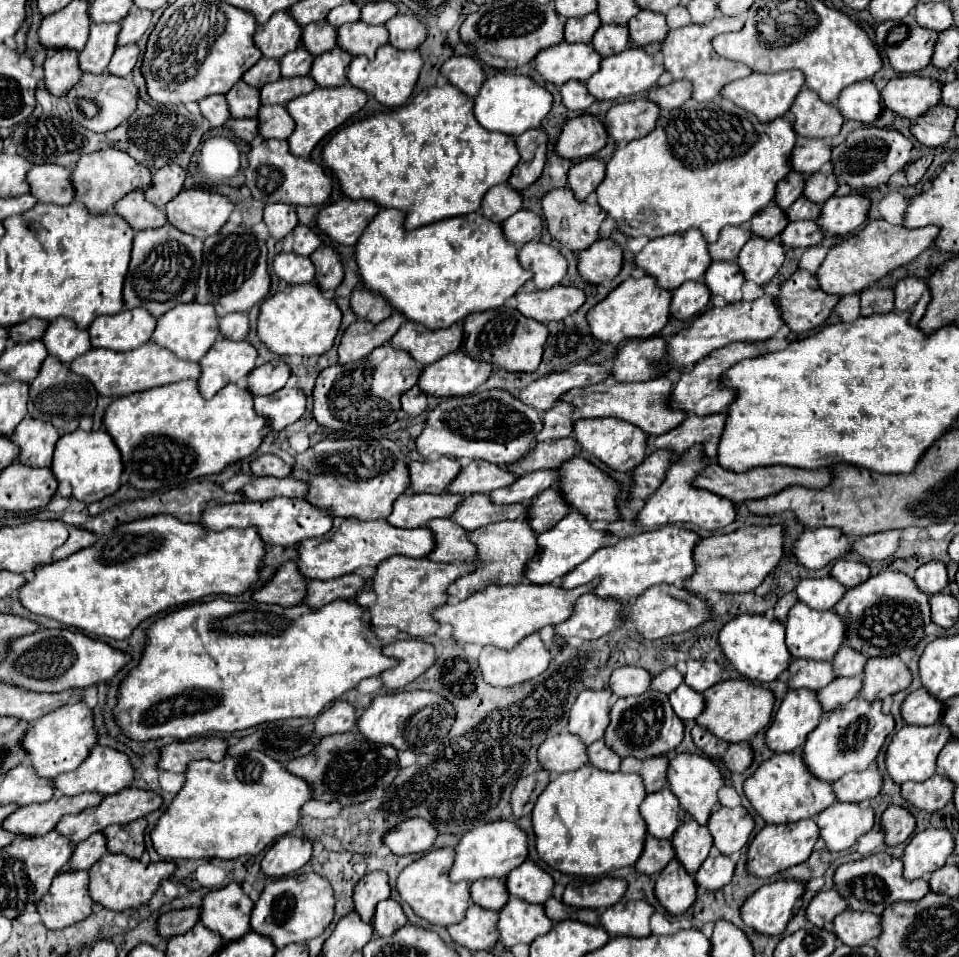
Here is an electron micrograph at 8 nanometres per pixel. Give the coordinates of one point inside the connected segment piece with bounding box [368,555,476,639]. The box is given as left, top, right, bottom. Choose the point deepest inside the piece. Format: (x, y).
(407, 590)

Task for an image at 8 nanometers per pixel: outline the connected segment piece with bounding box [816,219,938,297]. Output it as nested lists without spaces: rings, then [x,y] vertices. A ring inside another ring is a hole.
[[[884,219],[870,221],[864,229],[860,229],[858,233],[854,233],[852,237],[844,239],[840,245],[828,251],[824,263],[816,271],[816,281],[830,295],[842,297],[848,293],[858,293],[866,289],[872,281],[878,281],[884,275],[892,273],[894,269],[916,259],[924,249],[928,249],[934,243],[936,233],[938,233],[936,225],[906,229],[902,225],[890,225]]]

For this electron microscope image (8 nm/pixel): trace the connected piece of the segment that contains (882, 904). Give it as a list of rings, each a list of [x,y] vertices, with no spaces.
[[[876,853],[860,861],[850,861],[840,865],[836,869],[834,883],[838,885],[838,893],[848,901],[850,909],[870,911],[878,915],[882,915],[882,911],[896,901],[918,901],[930,891],[926,879],[906,881],[902,877],[902,861],[896,857],[890,857],[888,853]]]

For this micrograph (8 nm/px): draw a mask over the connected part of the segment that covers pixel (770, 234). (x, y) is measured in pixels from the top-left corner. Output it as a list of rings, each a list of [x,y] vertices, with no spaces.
[[[770,203],[766,207],[766,211],[758,213],[758,217],[754,217],[754,221],[750,221],[750,229],[754,235],[758,237],[764,237],[764,239],[776,239],[784,227],[788,225],[788,217],[786,213],[776,205],[776,203]]]

